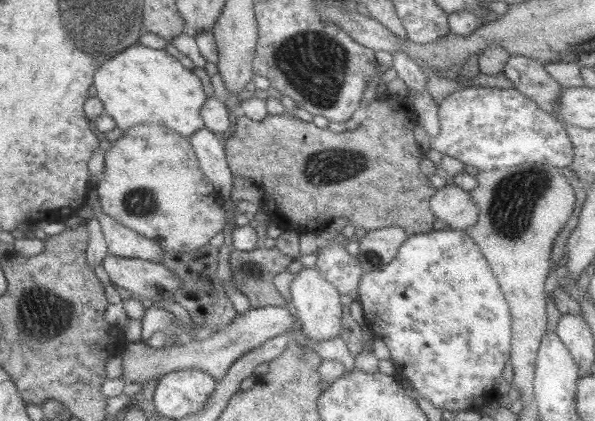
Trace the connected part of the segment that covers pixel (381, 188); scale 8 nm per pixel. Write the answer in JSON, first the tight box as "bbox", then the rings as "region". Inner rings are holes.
{"bbox":[223,99,437,236],"region":[[[377,99],[374,101],[365,105],[366,119],[359,127],[347,129],[345,133],[335,133],[328,127],[319,128],[287,113],[268,115],[261,121],[240,114],[235,133],[223,143],[229,169],[234,176],[251,178],[265,190],[265,212],[285,231],[318,233],[325,230],[334,218],[345,216],[355,227],[367,231],[398,226],[409,236],[431,232],[436,216],[430,209],[430,198],[437,189],[419,168],[419,162],[425,156],[418,143],[419,122],[412,104],[405,100],[387,100],[381,106]]]}

